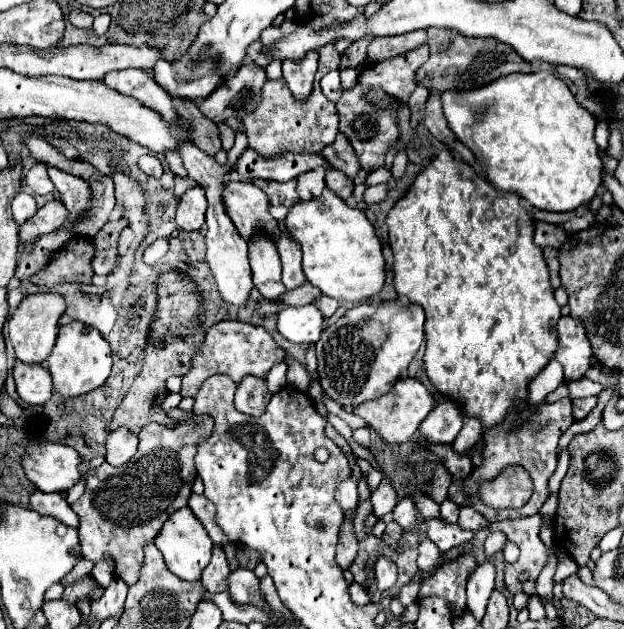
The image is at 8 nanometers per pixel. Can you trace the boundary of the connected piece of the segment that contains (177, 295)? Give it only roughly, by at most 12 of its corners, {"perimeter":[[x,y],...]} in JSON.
{"perimeter":[[184,273],[158,279],[158,317],[144,367],[110,429],[158,421],[164,381],[182,377],[204,333]]}

